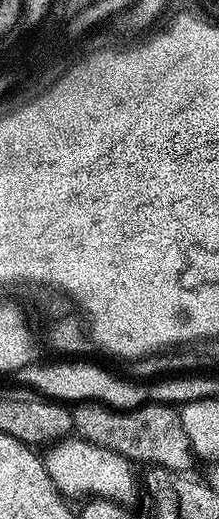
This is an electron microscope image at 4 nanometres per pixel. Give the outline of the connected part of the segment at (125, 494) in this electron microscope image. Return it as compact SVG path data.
M63 439L53 446L54 457L45 458L46 468L50 471L50 478L59 493L90 492L95 498L130 503L134 497L134 469L135 466L121 457L116 451L98 449L81 439Z

